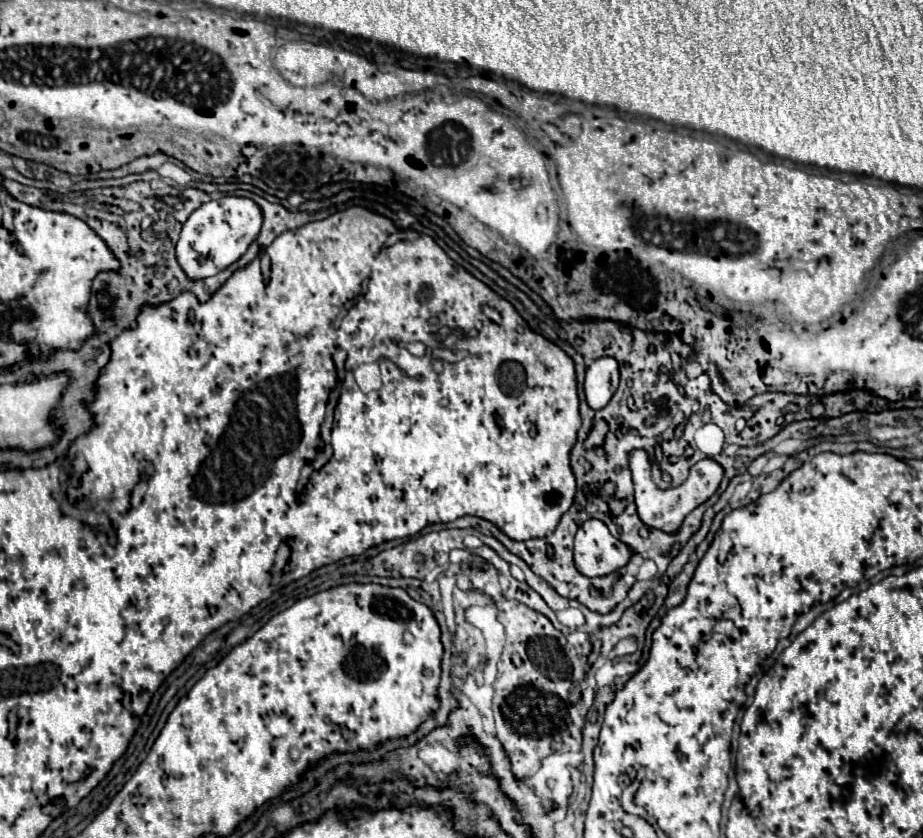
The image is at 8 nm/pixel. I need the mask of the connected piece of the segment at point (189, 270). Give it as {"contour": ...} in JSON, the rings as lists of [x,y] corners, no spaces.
{"contour":[[[226,196],[202,204],[198,210],[190,214],[186,224],[182,226],[178,244],[176,244],[176,258],[188,278],[208,278],[218,274],[220,270],[234,264],[240,254],[254,242],[256,234],[260,232],[262,218],[260,208],[248,200],[238,196]]]}

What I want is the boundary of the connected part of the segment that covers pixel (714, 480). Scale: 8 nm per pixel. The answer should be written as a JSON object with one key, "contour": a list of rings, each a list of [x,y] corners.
{"contour":[[[642,450],[630,452],[630,470],[632,470],[632,480],[634,480],[634,490],[636,490],[634,498],[636,498],[636,508],[638,508],[640,520],[650,528],[658,528],[658,530],[664,530],[664,532],[670,532],[670,534],[680,528],[686,514],[690,514],[696,506],[706,502],[718,490],[718,486],[722,482],[722,474],[724,474],[724,470],[718,462],[706,458],[706,460],[696,462],[690,468],[690,476],[682,486],[672,488],[672,490],[660,490],[652,482],[650,460],[648,460],[648,454],[642,452]]]}

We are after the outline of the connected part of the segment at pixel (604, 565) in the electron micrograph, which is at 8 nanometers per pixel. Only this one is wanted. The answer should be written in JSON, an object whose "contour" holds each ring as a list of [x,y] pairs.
{"contour":[[[592,518],[578,528],[574,540],[574,564],[580,574],[588,578],[606,576],[622,568],[628,558],[628,546],[614,538],[604,522]]]}

